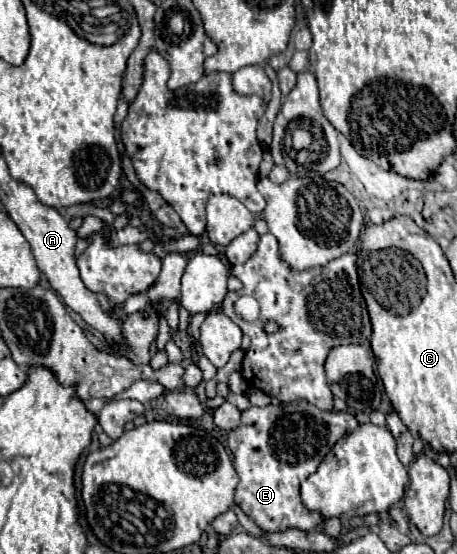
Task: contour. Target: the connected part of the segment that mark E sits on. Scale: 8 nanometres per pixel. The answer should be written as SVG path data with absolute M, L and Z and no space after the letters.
M296 400L264 408L252 406L242 412L240 422L238 430L228 432L228 448L234 454L234 468L240 478L236 504L266 532L288 528L304 532L318 530L322 516L304 508L300 500L300 482L320 466L346 430L358 426L356 416L350 412L322 412L306 400Z

